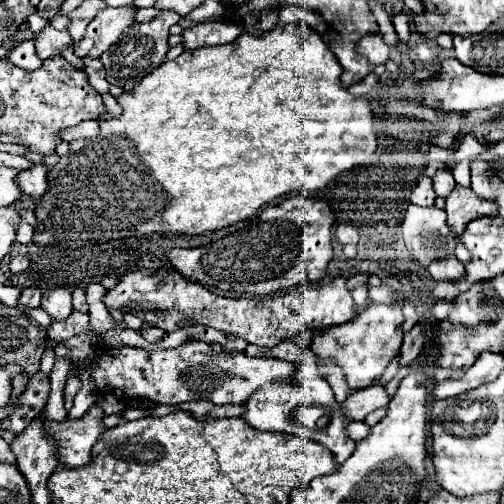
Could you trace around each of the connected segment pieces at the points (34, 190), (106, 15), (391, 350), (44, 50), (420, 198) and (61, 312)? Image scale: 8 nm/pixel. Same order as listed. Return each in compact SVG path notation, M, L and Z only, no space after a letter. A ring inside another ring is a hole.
M42 163L34 165L28 171L22 171L20 177L16 177L16 183L20 185L20 199L22 197L34 197L36 199L36 197L44 195L44 189L48 187L46 173L48 173L48 167L44 167Z
M132 3L116 9L102 9L88 25L86 35L74 45L74 53L78 57L100 57L110 45L118 41L120 33L134 23L134 17L136 7Z
M396 293L398 301L392 305L368 305L360 315L356 315L352 321L344 325L334 325L324 329L322 335L316 335L312 341L314 355L324 361L332 359L338 367L342 367L348 389L360 391L370 385L374 385L388 363L398 355L402 345L402 305L404 295Z
M46 25L36 37L34 37L34 47L40 59L48 57L58 57L60 51L70 45L72 39L68 37L68 31L56 31L54 27Z
M420 177L418 185L410 193L410 203L412 205L434 205L436 193L432 191L432 181L430 177Z
M64 287L46 289L44 295L42 295L40 307L42 307L54 321L68 319L68 315L72 313L72 294L68 289L64 289Z

